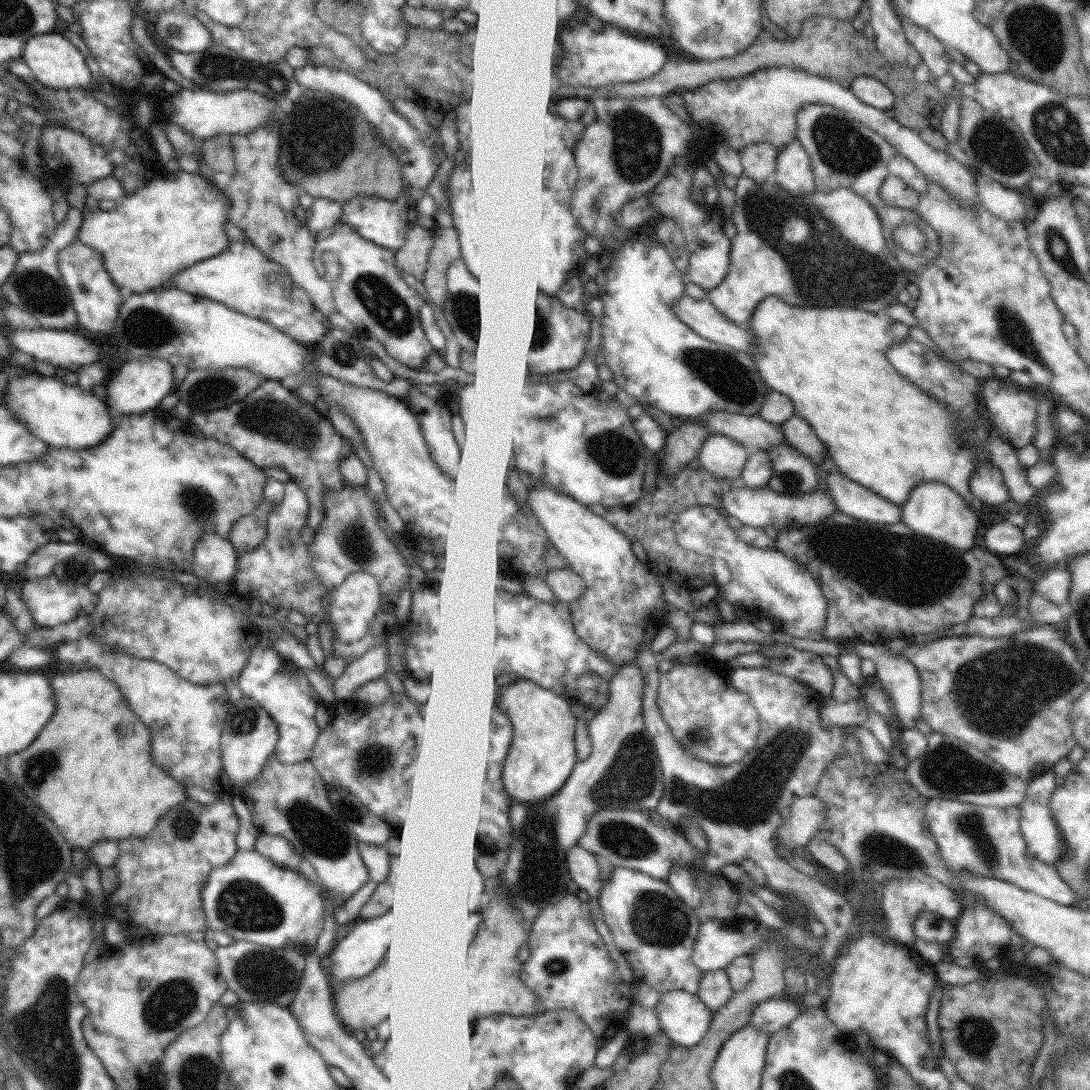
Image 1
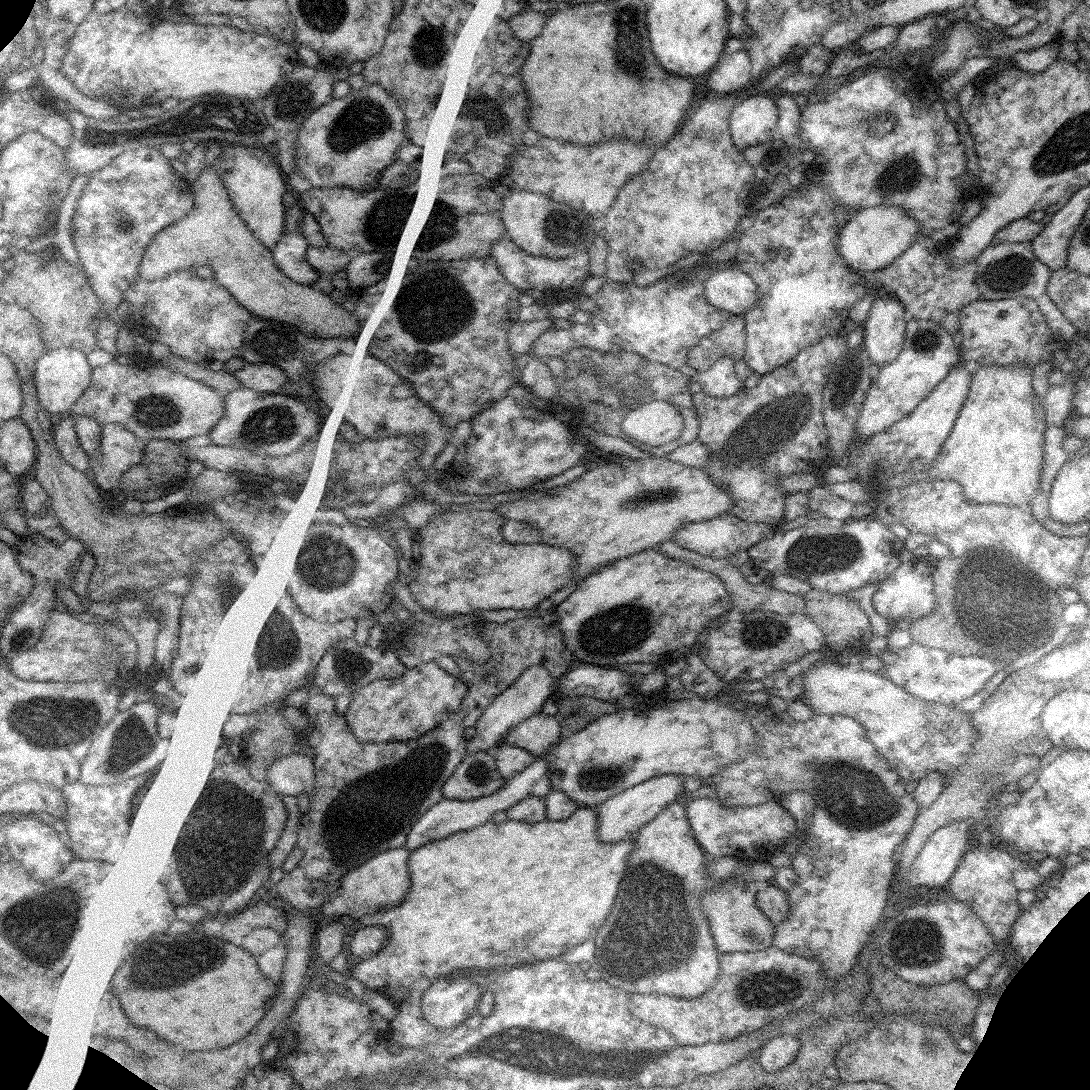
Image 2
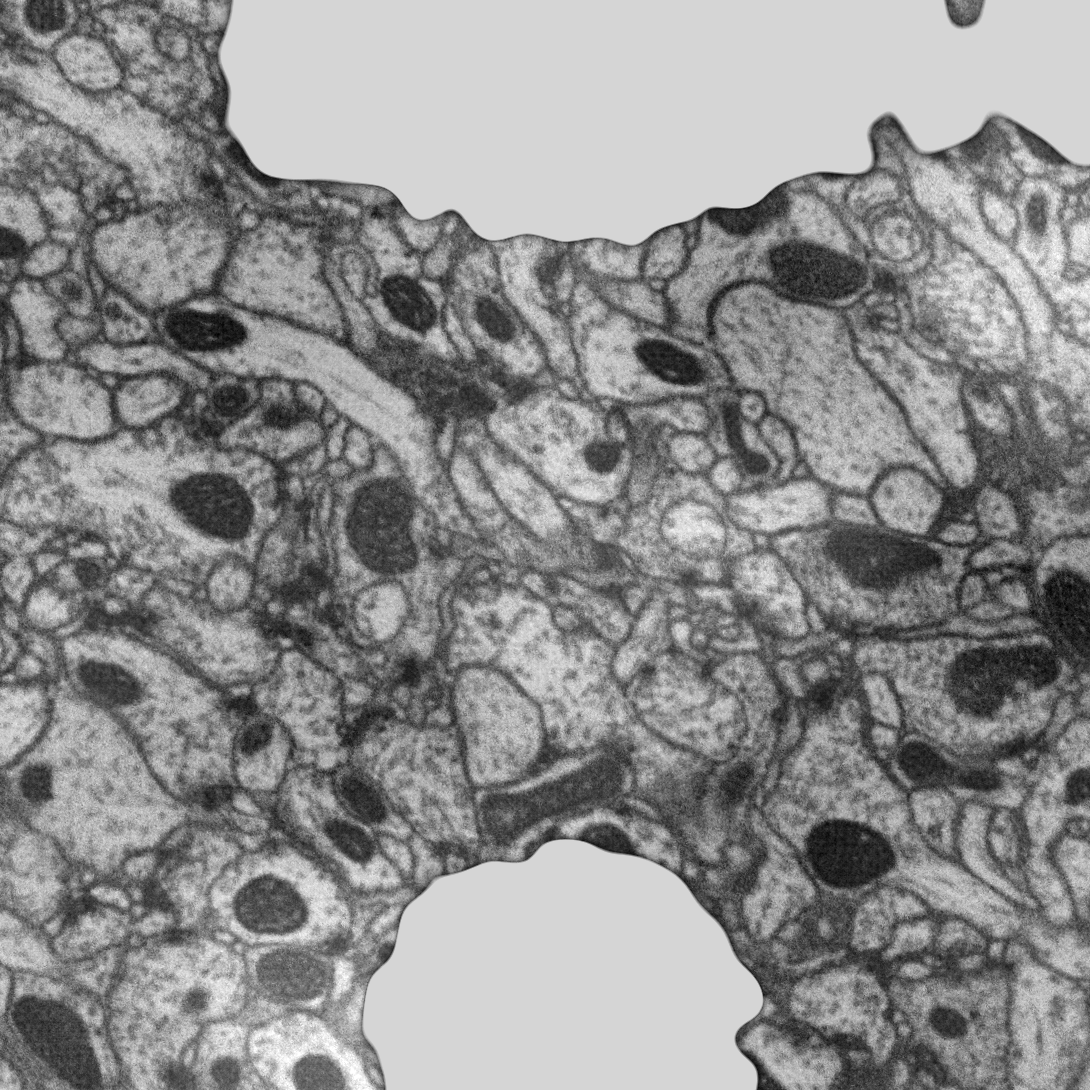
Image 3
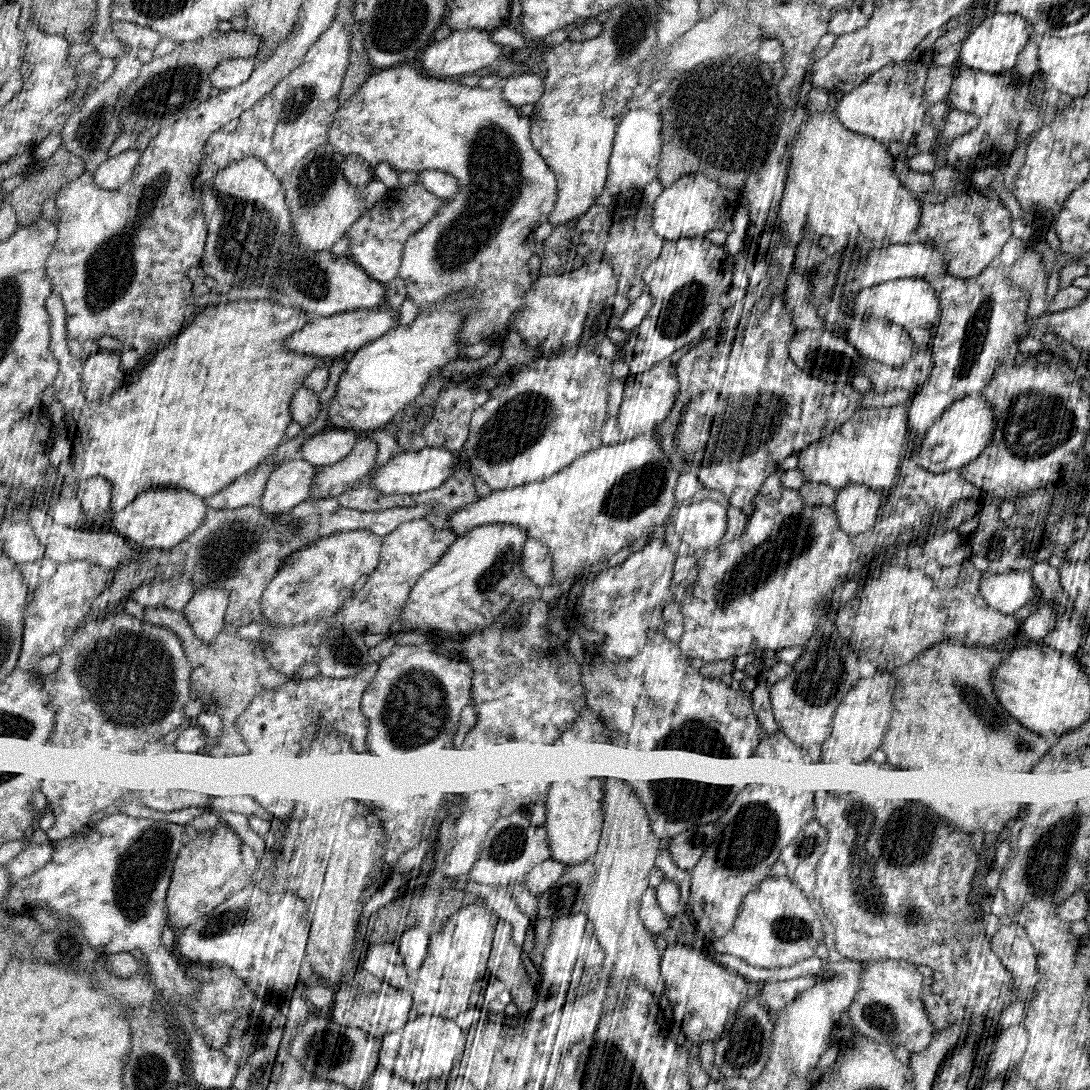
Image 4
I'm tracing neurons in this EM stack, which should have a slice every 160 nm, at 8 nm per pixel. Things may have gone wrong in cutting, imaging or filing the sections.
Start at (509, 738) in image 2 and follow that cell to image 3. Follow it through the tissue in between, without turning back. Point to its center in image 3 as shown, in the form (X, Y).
(689, 452)

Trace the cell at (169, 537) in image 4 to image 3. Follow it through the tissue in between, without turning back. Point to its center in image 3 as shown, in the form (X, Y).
(905, 500)

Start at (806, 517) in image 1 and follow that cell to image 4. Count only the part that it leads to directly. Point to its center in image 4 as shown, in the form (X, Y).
(411, 472)

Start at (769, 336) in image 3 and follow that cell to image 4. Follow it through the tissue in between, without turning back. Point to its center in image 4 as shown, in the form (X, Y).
(216, 402)

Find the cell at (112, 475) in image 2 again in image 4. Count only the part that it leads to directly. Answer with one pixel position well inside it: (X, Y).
(414, 946)

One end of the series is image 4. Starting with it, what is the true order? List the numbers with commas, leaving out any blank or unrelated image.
4, 2, 1, 3

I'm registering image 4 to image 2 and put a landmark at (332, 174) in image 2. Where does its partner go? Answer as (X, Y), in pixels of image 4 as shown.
(750, 921)

